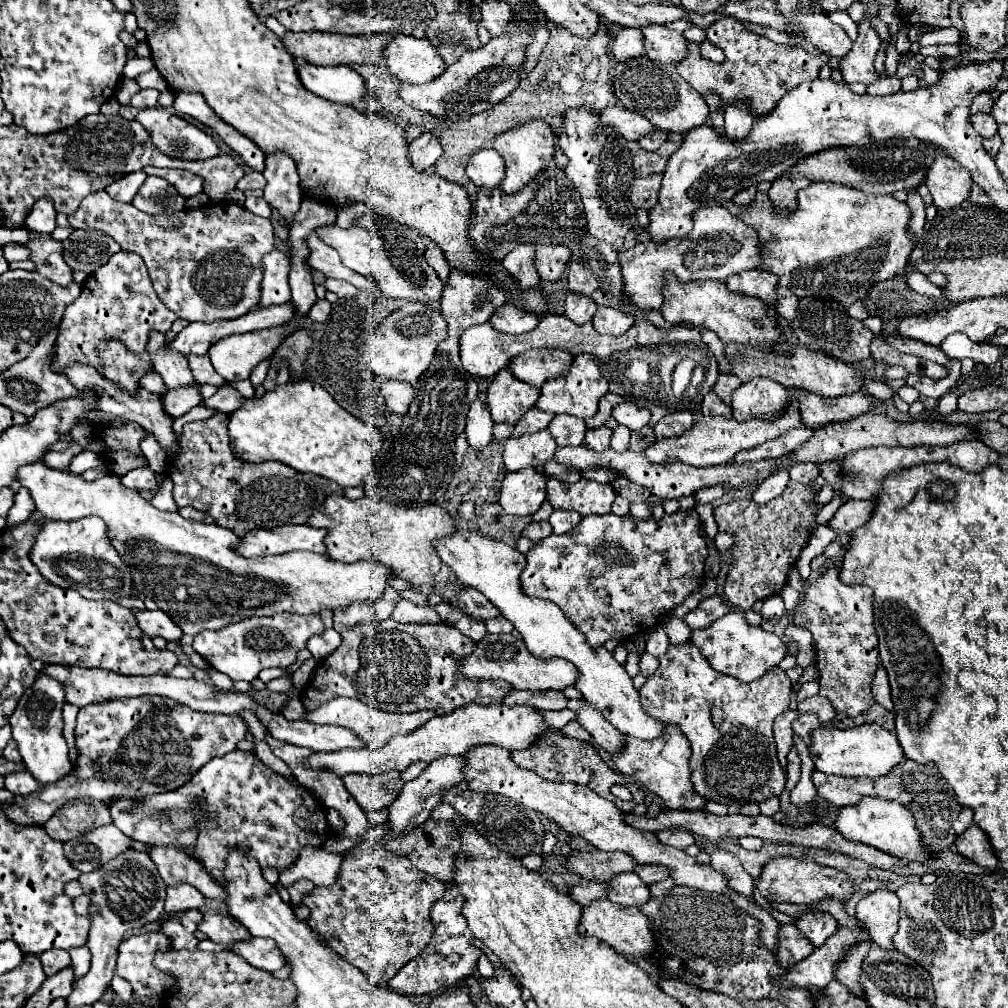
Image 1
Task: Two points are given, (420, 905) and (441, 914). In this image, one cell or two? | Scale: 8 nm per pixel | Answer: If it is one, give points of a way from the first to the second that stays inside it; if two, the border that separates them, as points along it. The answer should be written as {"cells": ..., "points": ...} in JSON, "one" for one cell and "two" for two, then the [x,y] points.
{"cells":"two","points":[[410,960],[419,956],[424,951],[424,948],[429,946],[434,935],[430,912],[432,911],[432,906],[444,896],[448,886]]}

